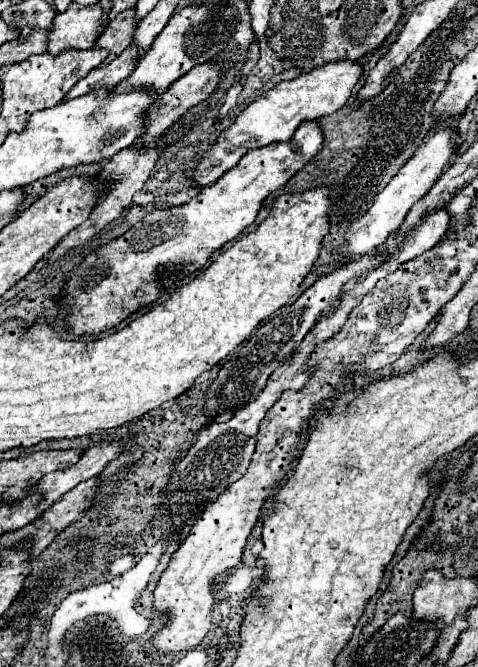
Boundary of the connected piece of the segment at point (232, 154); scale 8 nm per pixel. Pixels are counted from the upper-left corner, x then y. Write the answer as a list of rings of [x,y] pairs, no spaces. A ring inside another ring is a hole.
[[[336,60],[328,62],[324,66],[318,66],[306,74],[300,74],[294,80],[280,82],[272,90],[268,90],[264,96],[254,100],[244,112],[234,120],[234,124],[220,134],[216,144],[204,154],[202,162],[198,164],[196,172],[190,172],[194,176],[194,182],[198,186],[210,186],[216,182],[224,172],[228,172],[232,166],[238,164],[238,160],[252,148],[262,148],[272,142],[286,142],[292,138],[294,130],[304,120],[316,120],[320,116],[332,114],[340,110],[352,96],[352,90],[362,76],[362,64],[354,60]]]

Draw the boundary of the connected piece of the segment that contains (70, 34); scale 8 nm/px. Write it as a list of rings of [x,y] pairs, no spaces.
[[[72,2],[66,12],[58,12],[48,30],[48,54],[56,56],[66,50],[88,50],[100,36],[100,4],[80,8]]]

